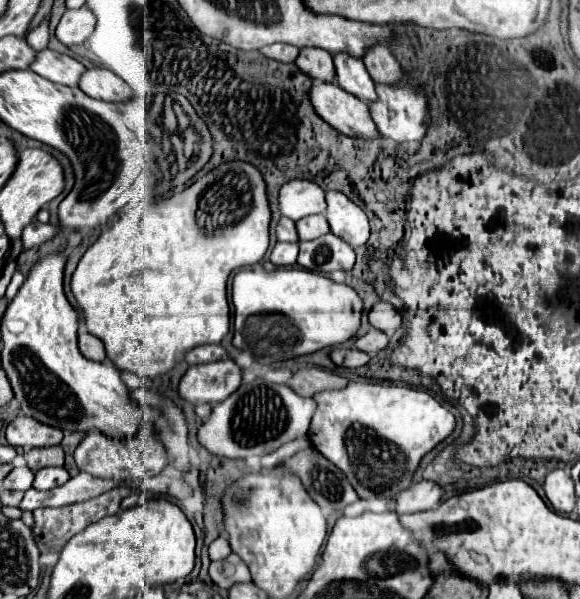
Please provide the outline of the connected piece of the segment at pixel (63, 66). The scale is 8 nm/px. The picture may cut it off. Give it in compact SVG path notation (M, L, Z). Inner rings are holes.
M45 48L45 50L37 52L37 58L33 60L31 70L51 82L65 84L65 86L77 86L79 78L83 76L83 72L87 68L79 60L75 60L67 54L59 54L55 50Z

